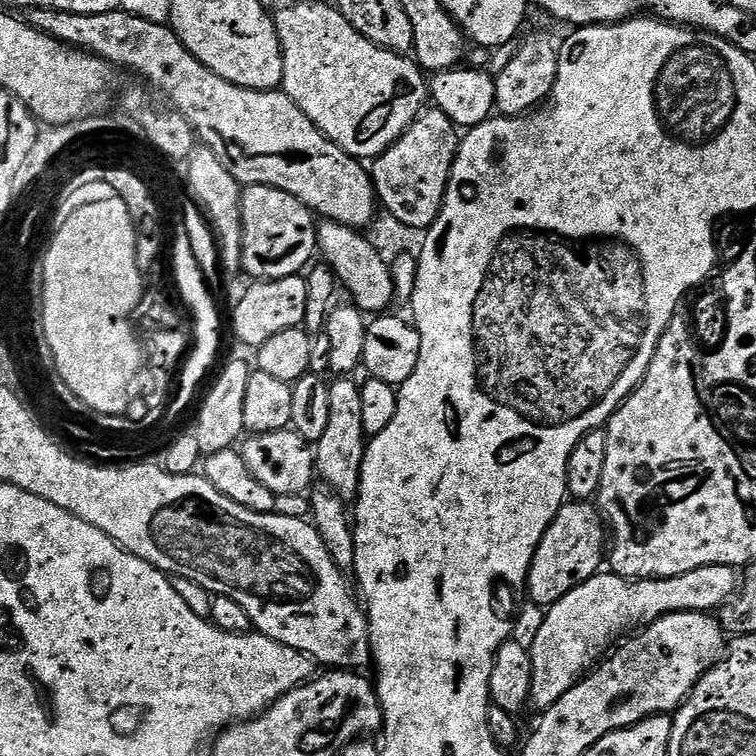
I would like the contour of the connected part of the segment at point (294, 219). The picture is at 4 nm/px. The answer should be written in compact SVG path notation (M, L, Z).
M249 184L243 193L241 269L248 271L256 282L301 275L318 252L318 224L313 212L298 198L270 186Z

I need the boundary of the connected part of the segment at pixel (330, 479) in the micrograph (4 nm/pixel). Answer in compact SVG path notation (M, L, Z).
M336 378L329 383L330 419L322 438L315 441L316 476L345 502L355 501L360 491L362 462L366 437L362 426L362 394L349 378Z

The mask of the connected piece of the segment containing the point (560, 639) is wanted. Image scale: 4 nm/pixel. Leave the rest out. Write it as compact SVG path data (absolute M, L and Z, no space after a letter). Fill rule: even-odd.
M721 564L702 566L672 579L632 581L613 572L597 573L547 609L548 614L529 647L531 705L538 710L553 705L584 678L591 669L590 664L596 659L599 661L611 649L610 644L626 630L640 623L650 625L668 613L715 611L714 608L725 603L726 606L739 588L739 571Z

